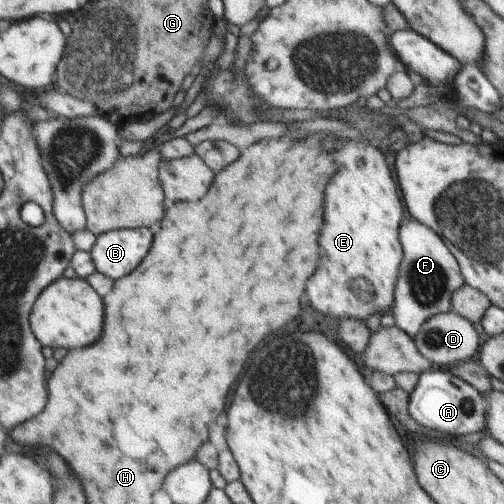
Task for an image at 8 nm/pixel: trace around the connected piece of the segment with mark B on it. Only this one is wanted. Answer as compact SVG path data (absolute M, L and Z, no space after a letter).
M146 227L99 234L90 252L95 270L113 281L132 272L148 254L152 232Z

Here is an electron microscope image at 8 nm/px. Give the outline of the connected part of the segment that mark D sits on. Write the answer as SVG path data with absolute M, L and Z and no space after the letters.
M450 310L444 314L430 317L413 337L416 348L422 357L426 357L432 366L446 369L453 363L476 358L483 338L478 335L469 320Z

